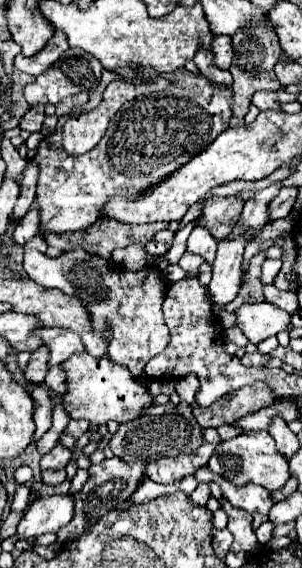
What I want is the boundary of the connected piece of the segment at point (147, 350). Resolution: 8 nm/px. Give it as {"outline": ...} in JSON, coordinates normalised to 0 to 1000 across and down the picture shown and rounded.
{"outline":[[[268,431],[235,442],[209,442],[195,452],[162,452],[116,438],[83,442],[76,474],[96,491],[142,505],[182,505],[215,519],[248,519],[281,530],[281,548],[308,558],[308,579],[361,583],[354,625],[414,643],[440,664],[474,657],[474,646],[500,629],[533,621],[560,604],[560,579],[540,565],[533,537],[546,526],[553,491],[513,467],[460,477],[421,477],[374,467],[361,456],[288,445]]]}

